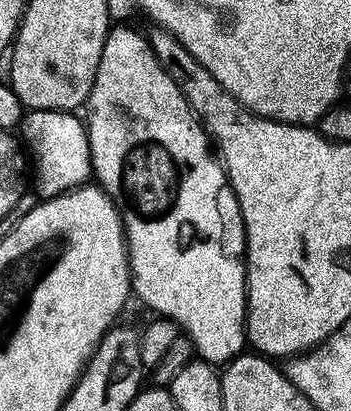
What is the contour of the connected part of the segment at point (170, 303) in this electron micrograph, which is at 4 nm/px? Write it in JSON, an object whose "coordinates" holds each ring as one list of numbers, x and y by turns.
{"coordinates":[[114,25,106,34,104,53,100,53,100,65,96,69,96,77,90,90,89,107,88,132,92,175,97,186,102,188,114,203,122,220,133,294,135,296,138,294,152,310,159,311,157,314,163,320,170,320,181,334,187,335,194,342,197,358,215,365,229,363,231,359,243,354,248,343,246,338,246,230,236,195,230,187,229,179,226,178,226,169,212,150,212,143,207,136,206,128,199,123,198,117,188,105,184,93,180,93,176,81,172,81,172,77,168,77,168,73,164,73,160,61,156,61,156,57,150,51,149,38,143,32,141,35,140,32,133,31,130,27]]}

